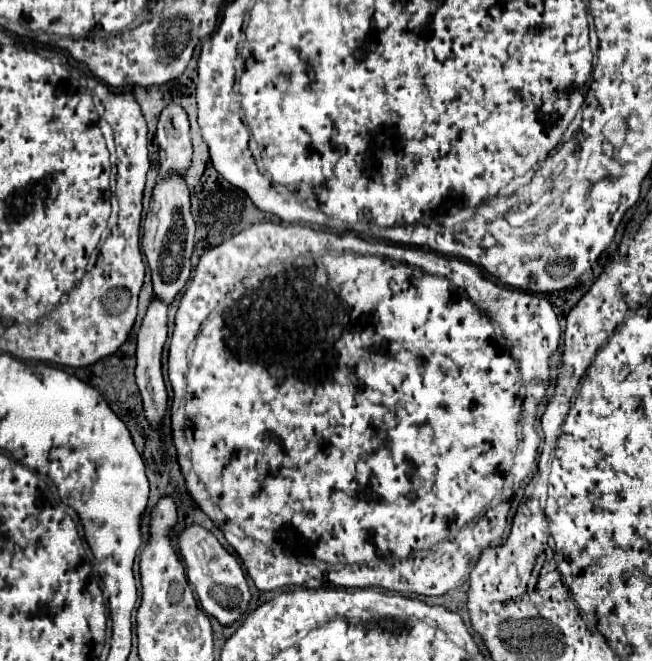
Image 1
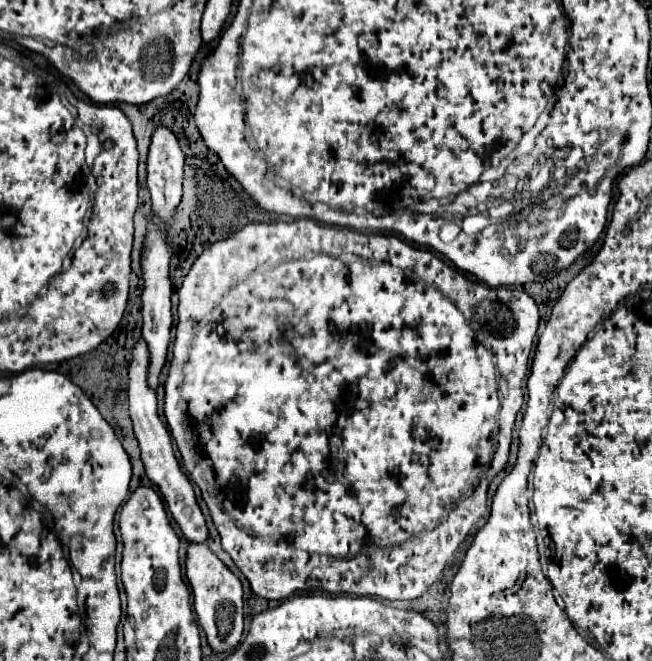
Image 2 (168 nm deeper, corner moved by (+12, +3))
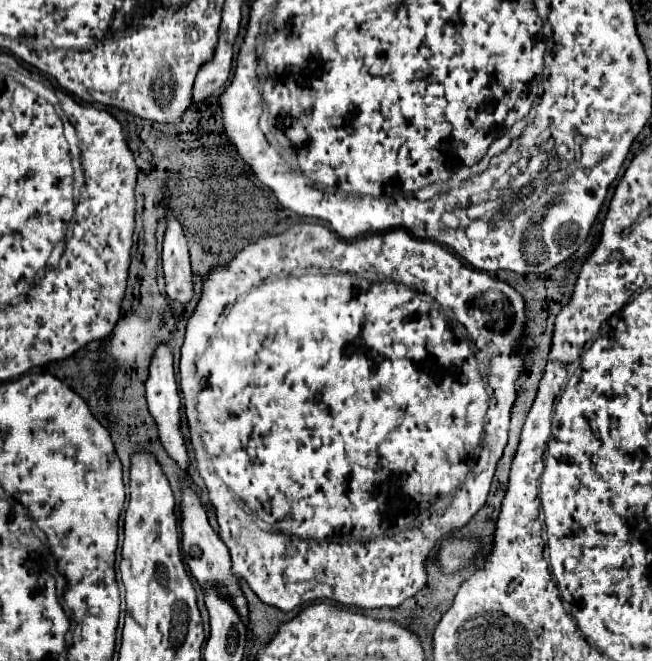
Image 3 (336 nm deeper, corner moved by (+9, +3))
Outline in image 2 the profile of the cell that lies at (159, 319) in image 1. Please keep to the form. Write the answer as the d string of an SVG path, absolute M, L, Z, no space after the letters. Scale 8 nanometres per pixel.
M140 339L134 347L134 359L130 363L130 387L128 387L128 395L130 395L130 417L134 421L134 433L136 439L140 443L140 451L142 451L142 463L146 467L146 475L148 479L160 489L160 493L166 499L166 505L174 517L174 521L178 523L180 531L184 533L184 537L190 543L208 543L208 529L206 529L206 519L196 503L196 493L194 487L190 483L190 479L186 477L186 473L180 469L178 459L174 457L172 451L172 443L170 443L170 433L166 429L166 425L160 421L158 417L158 409L156 409L156 393L148 387L146 383L146 371L148 367L148 347L146 343Z

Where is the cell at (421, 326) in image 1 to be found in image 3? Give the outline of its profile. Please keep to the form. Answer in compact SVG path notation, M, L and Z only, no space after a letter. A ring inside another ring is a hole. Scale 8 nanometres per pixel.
M309 217L310 223L299 223L289 227L287 231L279 233L279 235L269 235L269 237L261 237L255 243L249 243L247 247L243 247L227 265L219 265L213 267L205 277L203 277L203 285L201 285L201 299L195 305L195 311L191 313L191 317L187 319L187 331L185 331L185 343L181 347L181 393L183 393L183 405L185 405L185 415L187 415L187 425L189 425L189 433L191 433L191 449L195 453L195 461L197 461L197 471L203 477L207 489L209 489L209 499L217 511L217 521L219 521L219 535L223 539L223 543L229 547L231 553L231 563L233 563L233 573L237 577L243 577L249 587L257 593L257 597L273 607L279 607L281 611L293 611L301 605L307 605L311 601L335 601L341 603L345 607L363 607L363 609L373 609L373 607L397 607L401 605L405 599L413 597L419 589L425 587L427 583L427 557L433 551L433 547L445 539L451 537L453 533L457 533L459 529L463 529L467 525L467 521L483 507L481 503L487 499L489 487L491 487L491 479L497 467L497 461L503 455L505 443L507 443L507 433L509 433L509 419L511 419L511 409L515 405L517 399L517 379L521 375L521 371L525 371L525 359L521 361L521 341L527 337L527 317L525 317L525 301L523 297L507 283L493 279L491 275L465 267L453 253L449 253L445 247L433 243L433 241L419 241L415 237L411 237L405 229L391 229L391 231L383 231L383 233L371 233L365 235L363 239L343 239L339 235L335 235L327 221L321 221L314 217ZM487 291L499 291L501 293L501 313L491 313L491 307L487 307L487 303L483 301L483 295Z

